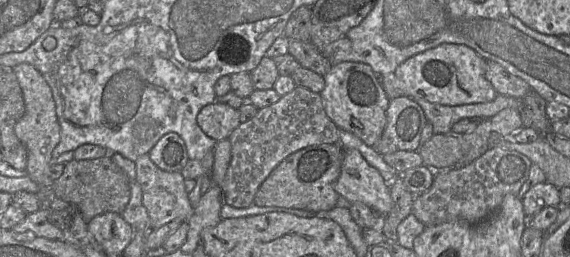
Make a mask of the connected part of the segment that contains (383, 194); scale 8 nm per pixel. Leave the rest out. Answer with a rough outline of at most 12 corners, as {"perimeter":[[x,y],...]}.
{"perimeter":[[344,149],[336,192],[385,216],[390,184],[357,149]]}

